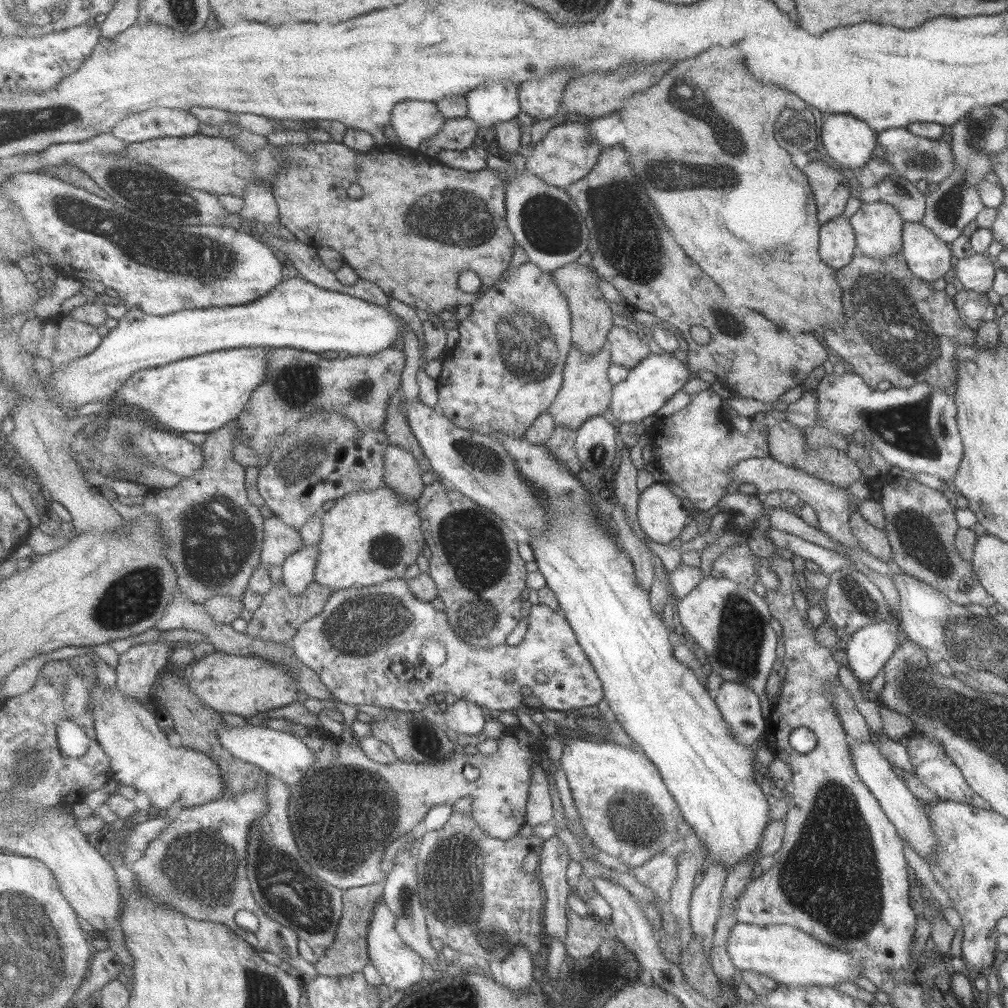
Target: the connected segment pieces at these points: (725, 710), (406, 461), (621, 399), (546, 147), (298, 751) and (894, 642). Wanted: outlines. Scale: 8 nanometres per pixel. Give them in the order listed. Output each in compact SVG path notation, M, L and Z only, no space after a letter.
M722 681L713 697L738 743L749 747L764 734L767 722L761 716L759 699L751 687L738 682Z
M391 444L384 454L386 484L394 488L404 503L414 503L424 493L423 470L418 458L405 447Z
M652 353L651 357L643 358L638 365L629 369L625 380L615 384L609 418L616 418L621 424L641 422L642 418L655 414L675 392L679 392L690 377L687 366L681 364L671 353Z
M567 121L559 126L552 128L550 134L534 147L533 155L527 158L526 168L528 171L540 176L546 183L568 189L574 182L587 176L587 173L594 168L598 157L600 156L600 146L590 137L588 133L588 124L586 121Z
M221 721L218 735L222 745L233 755L247 762L256 764L267 773L271 773L281 782L289 784L293 788L295 782L299 782L305 772L315 762L314 752L298 736L290 732L274 730L268 727L245 725L232 726Z
M886 621L862 626L853 634L844 637L842 656L853 676L867 685L883 668L899 643L898 626Z

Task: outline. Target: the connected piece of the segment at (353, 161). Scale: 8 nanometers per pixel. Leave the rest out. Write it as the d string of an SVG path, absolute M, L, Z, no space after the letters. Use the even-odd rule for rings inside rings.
M343 140L332 142L317 142L307 144L292 144L281 146L280 151L288 158L288 162L278 170L278 180L273 184L274 195L278 199L280 217L282 224L301 242L314 247L331 247L341 252L349 266L353 268L359 278L369 279L376 282L378 286L390 297L401 301L411 308L425 311L428 314L451 311L459 306L472 306L478 302L487 291L498 285L506 274L506 270L512 265L514 254L519 245L510 230L506 219L506 187L499 175L493 169L470 171L462 168L453 168L443 164L437 156L425 154L422 149L411 149L403 144L382 145L371 152L356 152L349 148ZM353 184L359 184L365 192L363 198L353 200L349 198L349 188ZM465 270L474 271L481 280L481 288L473 294L463 292L459 288L459 276Z

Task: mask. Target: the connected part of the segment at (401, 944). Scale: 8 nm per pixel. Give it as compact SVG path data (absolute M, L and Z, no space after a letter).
M384 896L378 900L375 908L375 916L368 932L371 963L377 968L383 984L399 990L407 990L413 984L419 984L423 980L423 968L427 966L424 958L407 944L407 941L399 934L397 918L390 908Z

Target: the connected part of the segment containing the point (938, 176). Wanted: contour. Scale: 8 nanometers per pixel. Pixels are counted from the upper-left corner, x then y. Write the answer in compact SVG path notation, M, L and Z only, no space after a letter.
M905 127L887 128L876 133L876 141L884 151L884 156L891 163L895 174L905 180L919 182L925 179L927 182L939 184L945 176L945 170L951 168L951 151L949 143L944 140L931 140L911 134Z

